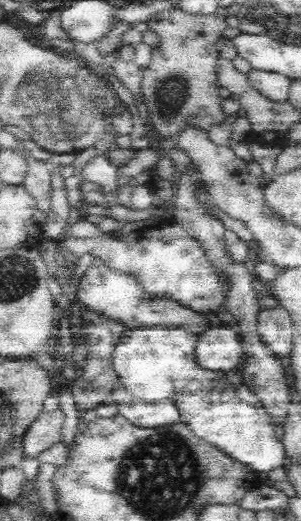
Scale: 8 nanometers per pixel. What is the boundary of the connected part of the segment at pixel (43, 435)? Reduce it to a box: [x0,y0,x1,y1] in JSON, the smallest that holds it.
[24,409,65,459]

